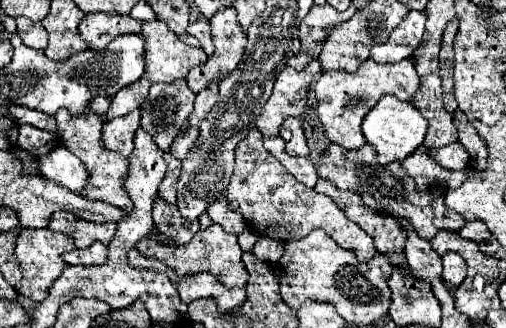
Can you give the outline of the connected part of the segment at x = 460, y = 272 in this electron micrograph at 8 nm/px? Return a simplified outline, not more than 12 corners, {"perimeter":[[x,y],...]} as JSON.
{"perimeter":[[456,252],[442,256],[444,282],[458,288],[466,278],[466,262]]}

